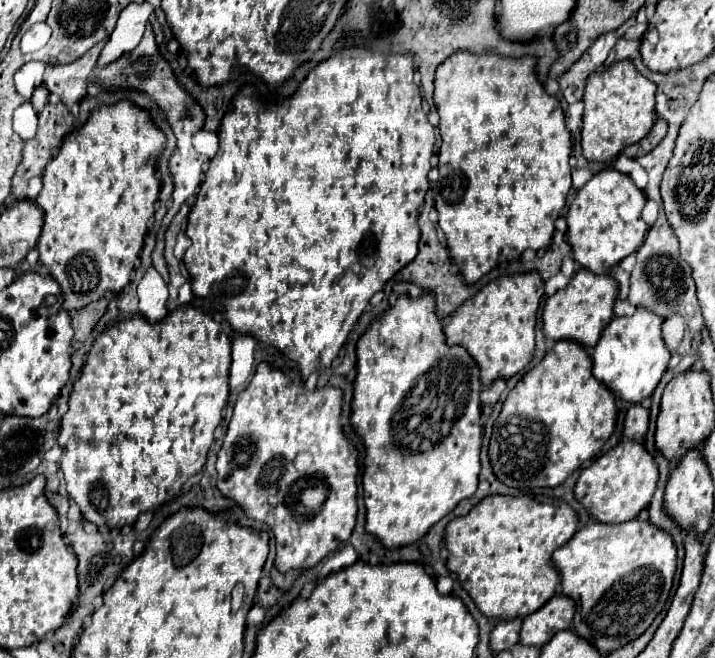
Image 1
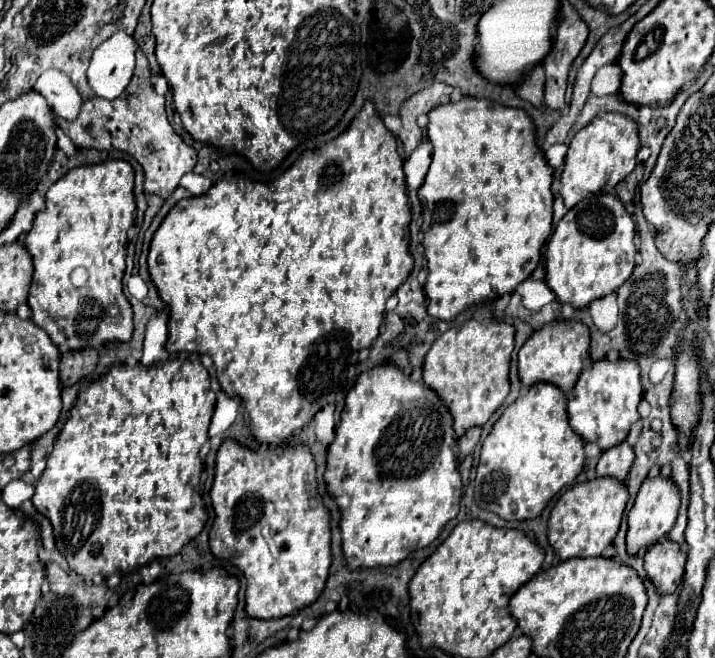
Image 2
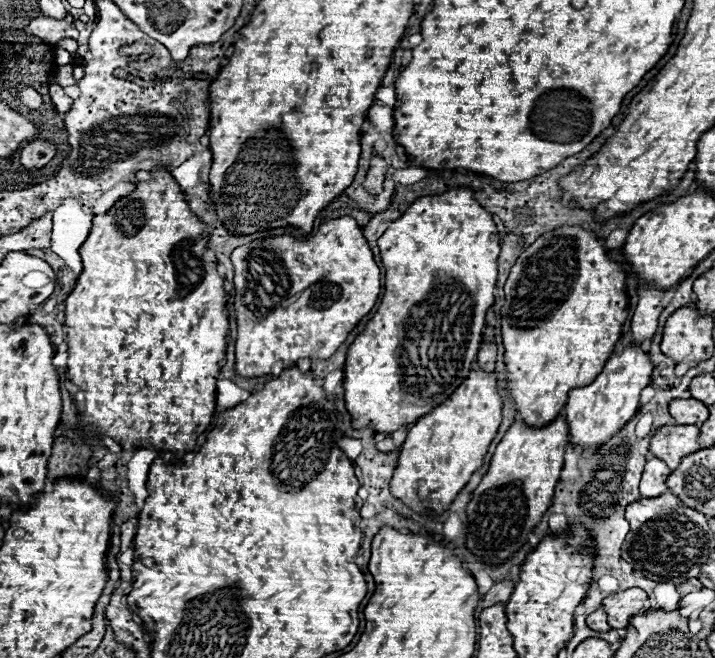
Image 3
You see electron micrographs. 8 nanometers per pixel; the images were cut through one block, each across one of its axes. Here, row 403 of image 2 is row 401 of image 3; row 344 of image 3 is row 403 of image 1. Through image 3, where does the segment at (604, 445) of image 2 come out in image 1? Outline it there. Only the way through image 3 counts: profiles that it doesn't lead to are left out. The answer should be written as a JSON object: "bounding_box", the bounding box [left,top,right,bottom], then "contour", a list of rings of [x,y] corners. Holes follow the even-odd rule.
{"bounding_box":[592,308,670,404],"contour":[[[636,308],[632,316],[614,318],[604,328],[600,342],[592,350],[592,374],[608,390],[612,390],[616,398],[630,404],[640,404],[656,390],[670,360],[670,352],[660,336],[660,326],[662,320],[654,312]]]}

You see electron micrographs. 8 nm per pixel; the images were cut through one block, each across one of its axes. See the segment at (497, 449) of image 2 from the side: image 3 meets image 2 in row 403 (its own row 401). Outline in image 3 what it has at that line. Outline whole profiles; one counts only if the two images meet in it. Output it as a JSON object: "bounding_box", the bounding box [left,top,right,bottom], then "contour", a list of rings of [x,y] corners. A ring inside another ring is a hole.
{"bounding_box":[502,226,628,426],"contour":[[[558,226],[546,234],[542,234],[534,244],[530,244],[520,258],[516,260],[516,264],[510,270],[510,276],[506,280],[504,292],[506,292],[506,304],[502,306],[502,338],[504,338],[504,362],[506,362],[506,380],[508,380],[508,392],[510,398],[516,404],[516,410],[520,414],[520,418],[528,424],[528,426],[546,426],[548,422],[552,422],[564,408],[564,402],[568,400],[568,390],[578,388],[578,386],[586,386],[588,382],[592,382],[596,378],[596,374],[600,374],[600,370],[604,368],[606,360],[610,358],[616,342],[620,340],[622,334],[622,324],[628,318],[628,296],[624,290],[626,284],[626,272],[622,270],[622,266],[618,262],[614,262],[608,254],[608,250],[604,248],[604,242],[592,232],[586,230],[582,226]]]}

